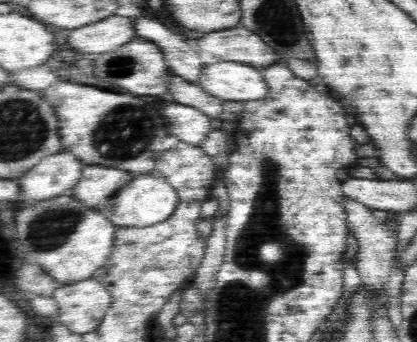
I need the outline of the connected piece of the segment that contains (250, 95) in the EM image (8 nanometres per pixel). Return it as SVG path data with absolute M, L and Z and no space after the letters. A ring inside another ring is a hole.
M232 61L205 64L198 84L203 91L225 101L250 102L263 99L269 93L260 68Z

